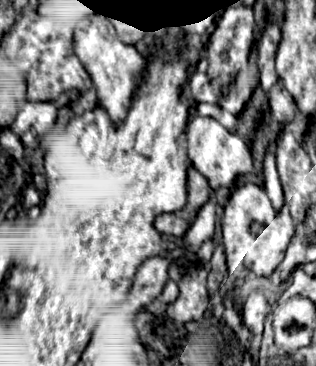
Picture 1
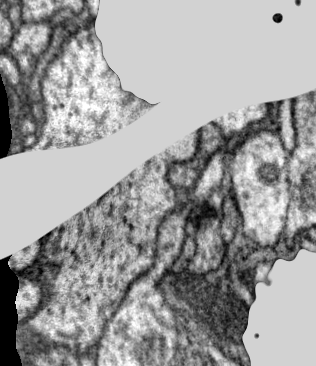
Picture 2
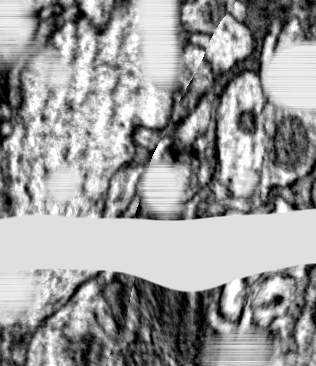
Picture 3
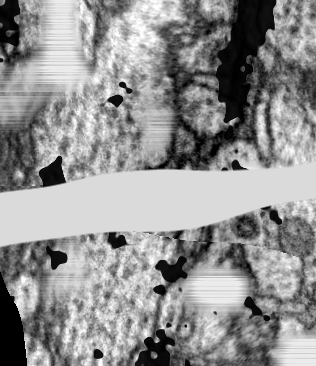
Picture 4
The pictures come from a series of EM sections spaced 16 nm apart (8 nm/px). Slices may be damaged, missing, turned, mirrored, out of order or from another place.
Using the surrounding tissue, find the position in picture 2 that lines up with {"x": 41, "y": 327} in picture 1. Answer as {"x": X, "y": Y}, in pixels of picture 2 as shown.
{"x": 75, "y": 283}

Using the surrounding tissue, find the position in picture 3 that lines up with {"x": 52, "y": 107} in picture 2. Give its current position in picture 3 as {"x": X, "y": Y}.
{"x": 29, "y": 94}

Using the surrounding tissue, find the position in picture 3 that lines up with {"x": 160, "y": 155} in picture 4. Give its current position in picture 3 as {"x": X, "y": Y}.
{"x": 158, "y": 118}

